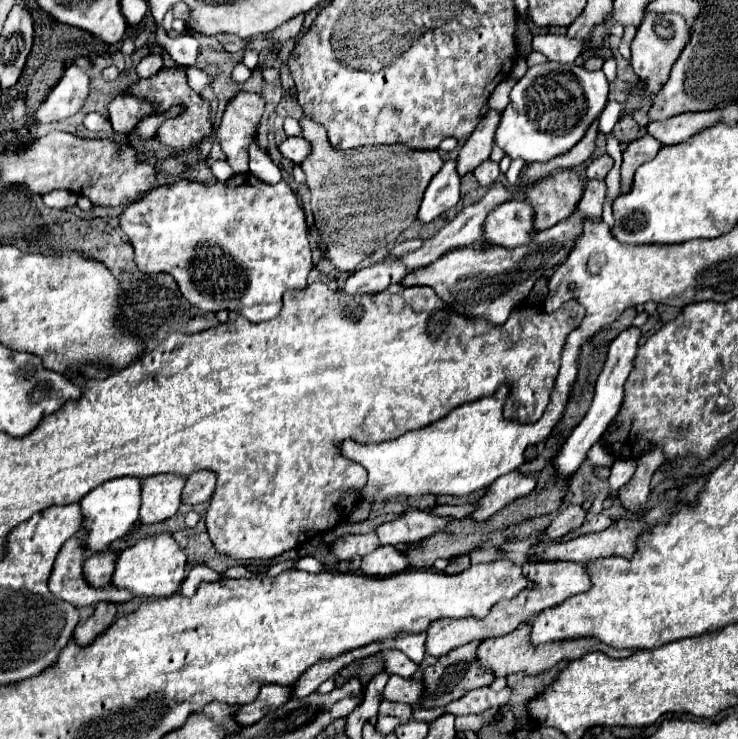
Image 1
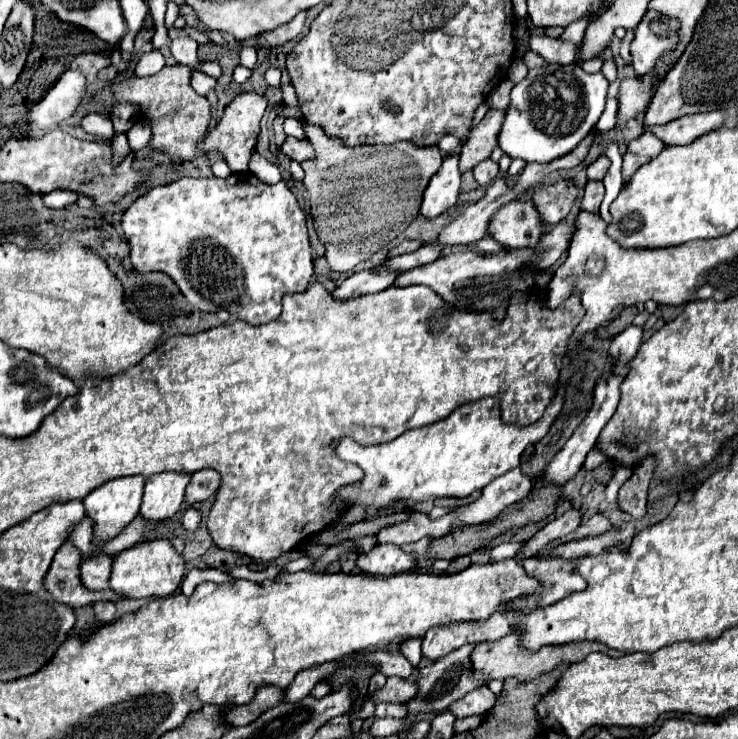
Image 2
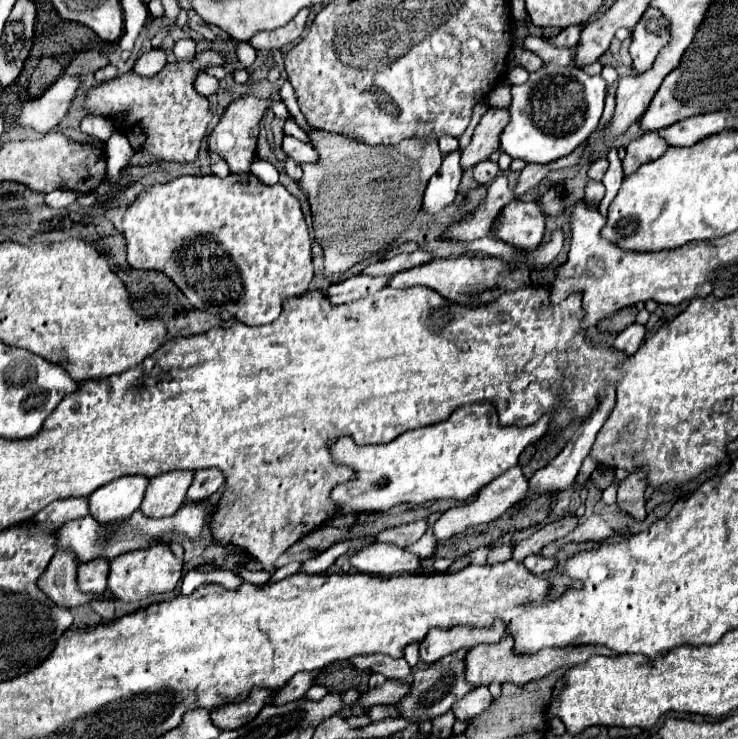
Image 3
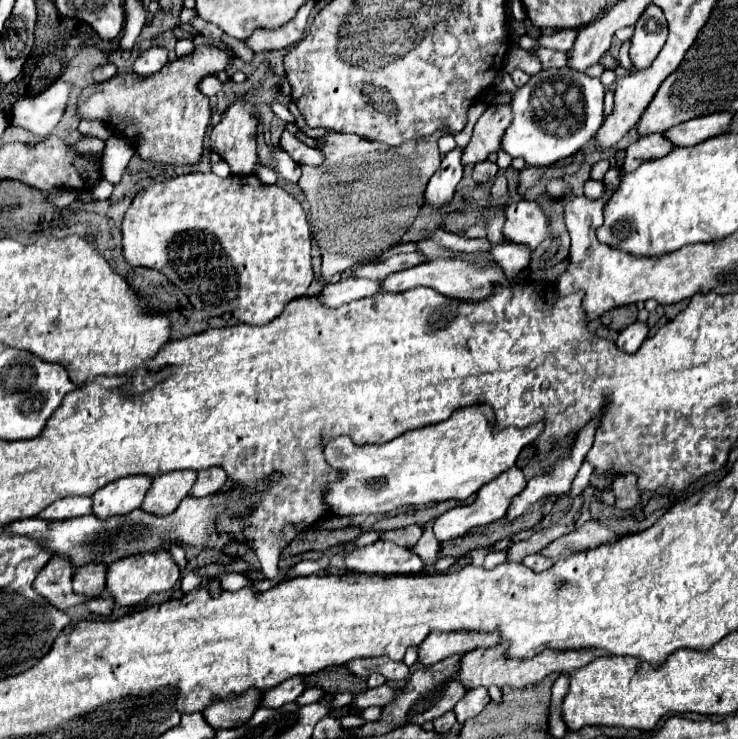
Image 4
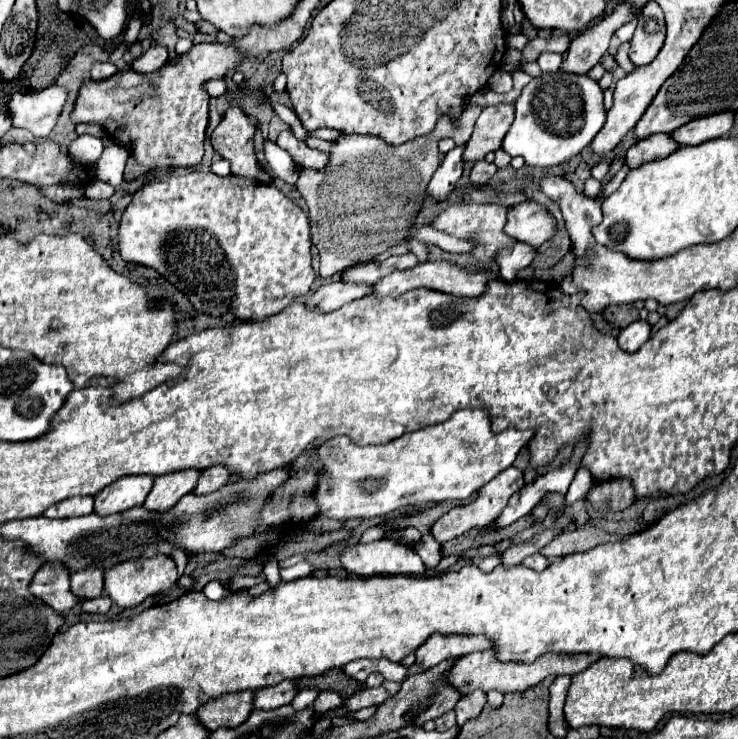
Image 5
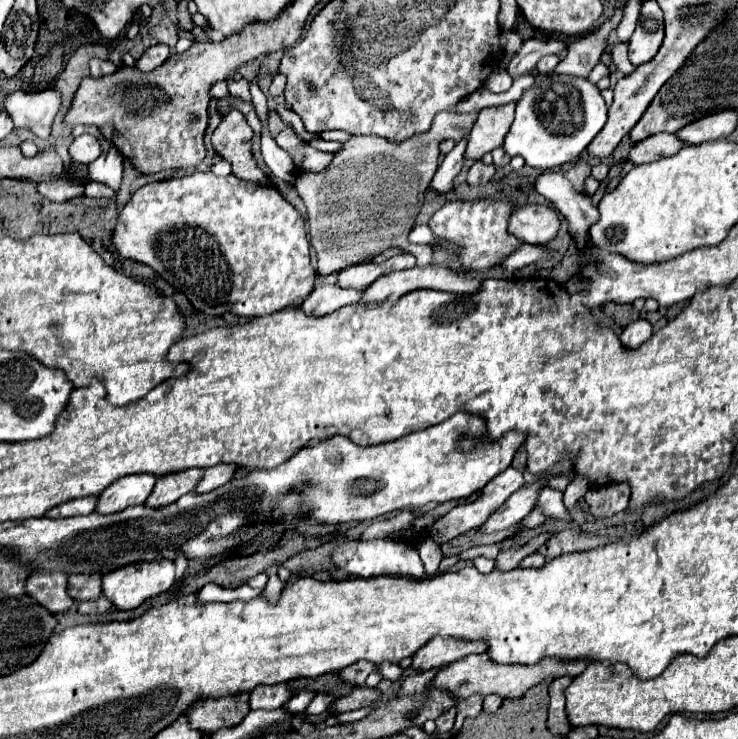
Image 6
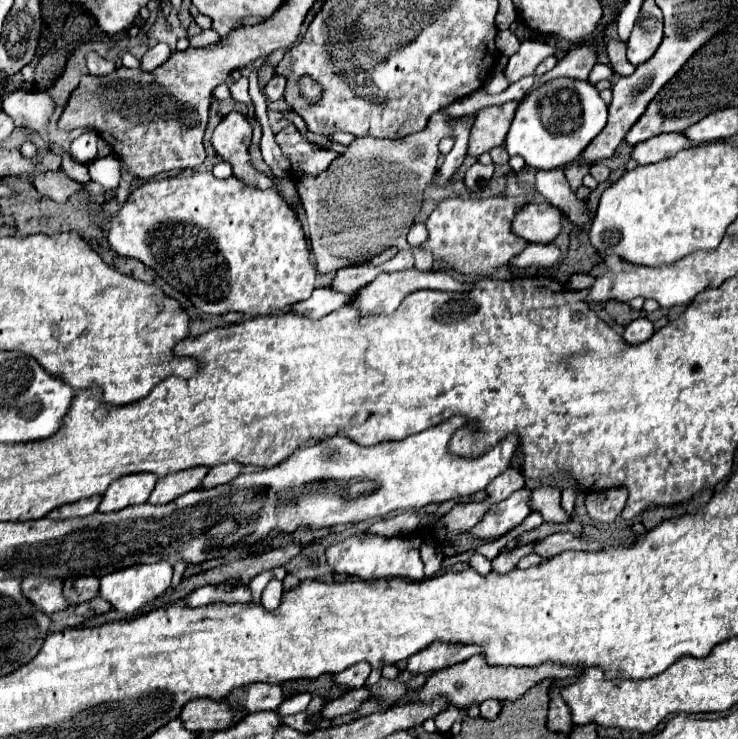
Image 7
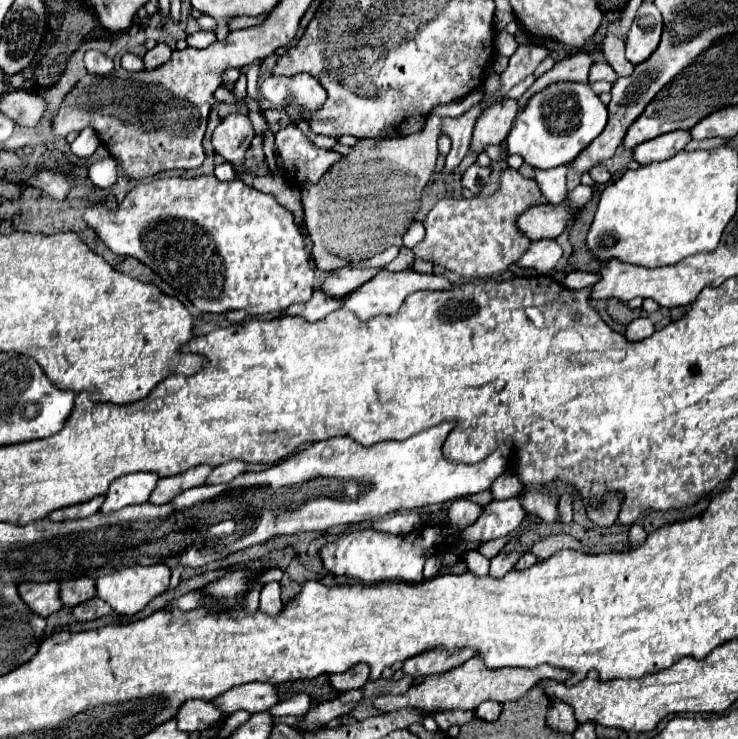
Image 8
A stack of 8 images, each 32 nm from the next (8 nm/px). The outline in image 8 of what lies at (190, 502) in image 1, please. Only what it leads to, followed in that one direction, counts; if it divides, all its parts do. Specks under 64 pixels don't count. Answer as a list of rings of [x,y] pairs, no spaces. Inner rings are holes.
[[[232,460],[232,462],[228,462],[228,464],[216,466],[216,468],[212,468],[212,472],[210,472],[206,484],[210,486],[210,484],[224,484],[224,482],[230,482],[230,480],[234,480],[238,474],[242,474],[244,468],[246,468],[246,464],[240,462],[240,460]]]

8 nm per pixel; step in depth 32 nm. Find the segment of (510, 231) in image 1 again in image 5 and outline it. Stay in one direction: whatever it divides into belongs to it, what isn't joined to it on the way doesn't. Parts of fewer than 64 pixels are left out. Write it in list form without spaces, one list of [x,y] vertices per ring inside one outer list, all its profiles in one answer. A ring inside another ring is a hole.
[[[526,200],[508,208],[508,222],[504,230],[516,242],[524,242],[532,248],[538,248],[554,236],[554,226],[556,222],[544,206]]]

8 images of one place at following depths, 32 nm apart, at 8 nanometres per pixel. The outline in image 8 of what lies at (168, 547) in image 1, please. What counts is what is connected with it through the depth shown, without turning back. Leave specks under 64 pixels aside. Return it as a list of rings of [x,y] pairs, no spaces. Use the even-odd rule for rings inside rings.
[[[166,564],[132,566],[96,580],[96,596],[112,606],[114,612],[132,616],[140,612],[152,598],[162,594],[170,584],[170,568]]]

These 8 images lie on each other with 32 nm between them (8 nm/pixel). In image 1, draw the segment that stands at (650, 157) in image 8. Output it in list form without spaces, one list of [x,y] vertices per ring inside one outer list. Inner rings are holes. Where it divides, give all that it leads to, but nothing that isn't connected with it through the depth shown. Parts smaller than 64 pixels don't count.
[[[644,136],[640,140],[634,140],[628,144],[626,152],[622,154],[622,166],[620,166],[620,194],[628,194],[628,190],[632,188],[632,180],[634,180],[634,172],[640,164],[652,160],[652,156],[658,154],[660,150],[660,142],[652,136]]]

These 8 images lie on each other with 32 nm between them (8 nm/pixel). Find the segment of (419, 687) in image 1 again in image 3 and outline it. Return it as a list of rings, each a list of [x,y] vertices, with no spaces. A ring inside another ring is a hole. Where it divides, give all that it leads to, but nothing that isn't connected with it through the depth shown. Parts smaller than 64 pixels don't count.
[[[386,680],[384,686],[374,688],[360,696],[362,706],[374,706],[374,704],[396,704],[400,698],[404,698],[410,690],[410,682],[402,680]]]

